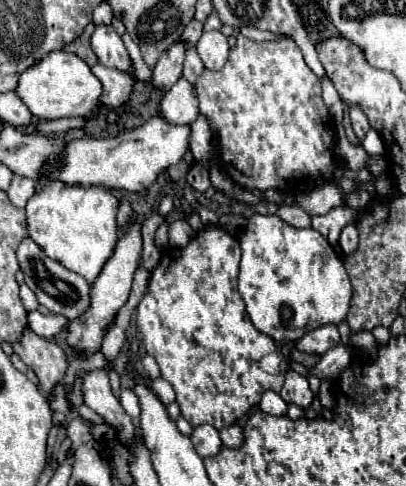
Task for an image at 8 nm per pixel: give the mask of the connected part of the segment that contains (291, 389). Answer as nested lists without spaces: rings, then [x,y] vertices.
[[[286,371],[286,381],[284,381],[284,387],[280,391],[280,397],[286,403],[294,403],[294,405],[306,409],[312,403],[314,395],[312,395],[304,375],[300,375],[296,371]]]

